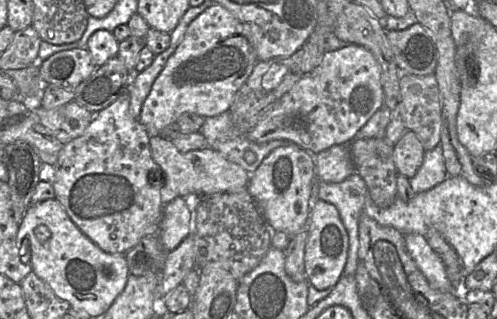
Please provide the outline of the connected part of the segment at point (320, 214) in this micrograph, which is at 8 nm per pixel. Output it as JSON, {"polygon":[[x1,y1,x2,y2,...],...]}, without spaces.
{"polygon":[[320,199,313,202,308,218,308,230,305,249,307,280,317,290,334,288,343,275,349,249,349,236,337,208]]}

